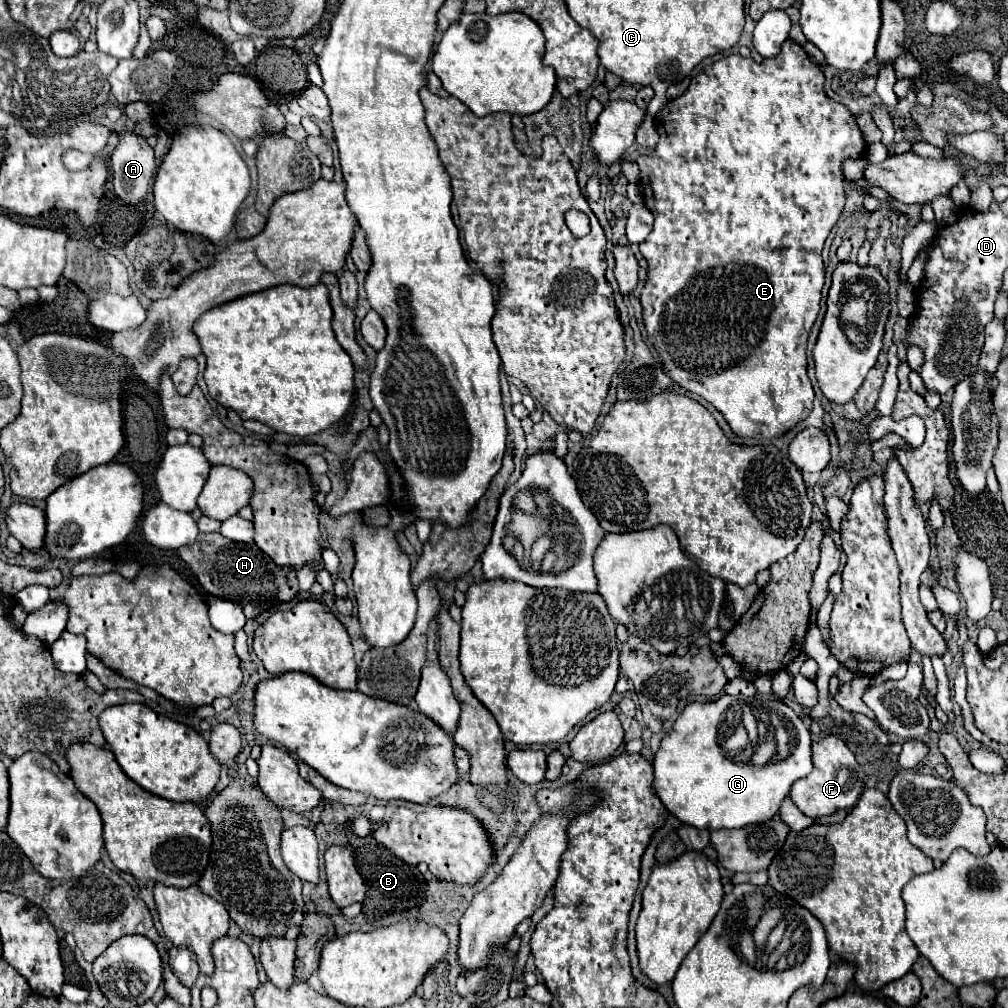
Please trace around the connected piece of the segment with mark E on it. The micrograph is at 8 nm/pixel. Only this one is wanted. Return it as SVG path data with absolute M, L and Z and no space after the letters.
M792 40L784 42L782 52L776 58L764 60L762 64L756 64L752 58L742 58L738 54L710 64L690 82L682 96L666 102L666 106L654 116L654 124L660 134L660 142L654 154L636 158L636 164L640 166L638 186L646 208L654 214L654 230L640 244L640 252L648 262L648 276L640 294L642 320L648 332L648 342L660 354L664 372L668 368L668 376L678 386L710 402L724 416L736 436L758 440L784 436L812 412L814 390L806 374L806 340L818 316L824 286L824 264L820 252L826 236L838 222L838 216L844 208L842 162L846 158L862 156L866 148L862 132L854 114L824 94L824 74L820 72L820 66L810 62L804 48Z

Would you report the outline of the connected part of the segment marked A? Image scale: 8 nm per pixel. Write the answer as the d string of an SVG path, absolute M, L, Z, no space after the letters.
M118 130L118 144L110 166L114 192L126 204L144 200L154 182L158 168L154 156L150 154L154 154L154 150L148 146L146 138L130 130Z

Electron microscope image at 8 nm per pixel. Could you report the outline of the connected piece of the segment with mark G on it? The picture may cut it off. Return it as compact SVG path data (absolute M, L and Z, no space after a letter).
M730 694L706 704L690 702L672 724L672 730L664 734L652 760L654 792L664 808L680 822L704 830L742 828L754 822L766 822L774 818L792 784L810 774L810 732L798 716L794 716L796 748L784 760L754 766L748 760L738 762L726 750L728 736L736 734L736 728L742 724L742 704L742 698Z

